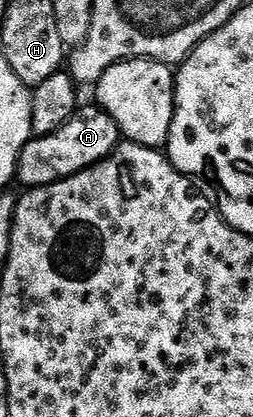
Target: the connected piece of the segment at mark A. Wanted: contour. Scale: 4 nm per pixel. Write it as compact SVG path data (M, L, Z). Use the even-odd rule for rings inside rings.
M97 104L83 105L75 110L71 118L66 121L56 132L31 137L18 157L17 181L23 182L23 187L33 188L47 186L67 178L73 174L79 174L103 162L110 157L110 153L118 147L120 131L118 125L108 116L108 112Z

